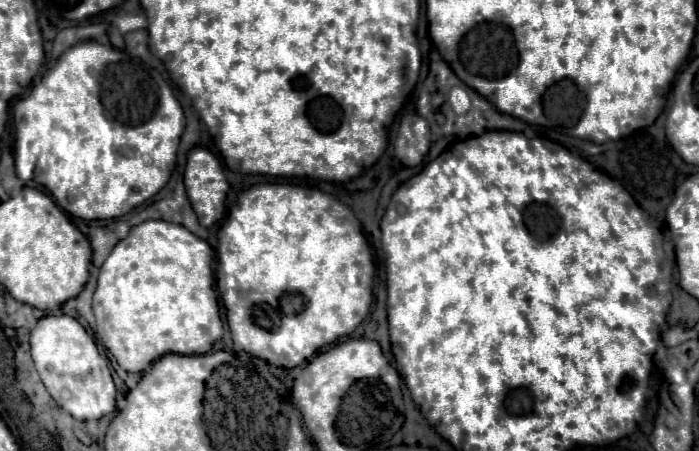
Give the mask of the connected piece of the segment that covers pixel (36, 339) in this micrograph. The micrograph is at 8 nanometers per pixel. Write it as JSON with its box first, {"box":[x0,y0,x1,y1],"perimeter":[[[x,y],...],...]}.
{"box":[30,315,116,421],"perimeter":[[[44,315],[38,319],[36,327],[30,333],[32,345],[32,361],[34,367],[52,395],[52,399],[66,409],[74,419],[88,421],[100,419],[114,411],[116,387],[110,375],[108,359],[104,359],[86,333],[86,329],[68,315]]]}

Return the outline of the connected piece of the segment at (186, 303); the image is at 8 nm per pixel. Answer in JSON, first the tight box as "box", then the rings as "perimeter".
{"box":[92,221,222,373],"perimeter":[[[144,221],[112,249],[100,267],[92,309],[96,315],[96,335],[128,373],[146,371],[152,361],[166,353],[194,355],[208,353],[222,337],[222,319],[216,291],[212,289],[212,247],[186,227],[168,221]]]}

